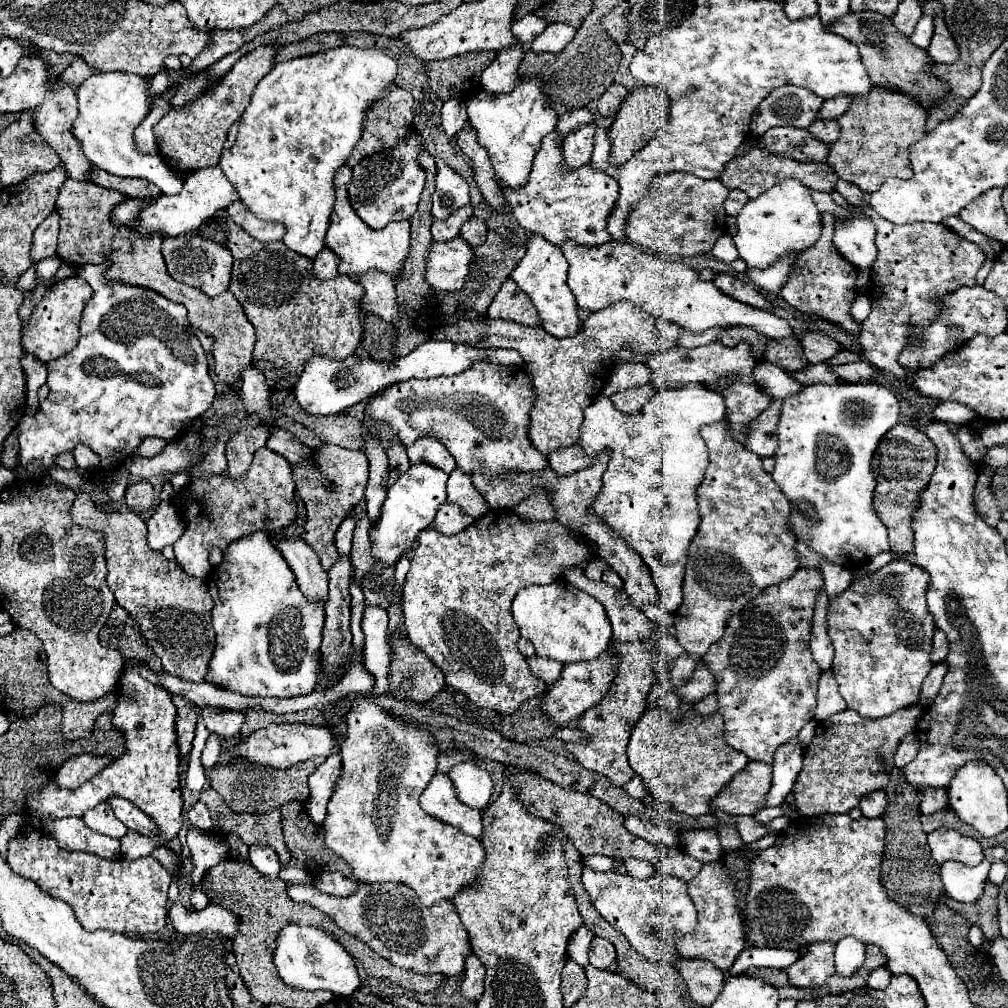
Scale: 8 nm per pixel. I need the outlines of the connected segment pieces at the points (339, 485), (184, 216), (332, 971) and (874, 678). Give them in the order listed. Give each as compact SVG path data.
M322 446L312 450L312 456L292 466L292 478L298 490L298 496L306 504L306 526L302 532L302 540L312 546L312 550L320 556L324 570L328 570L338 558L338 550L334 544L334 534L346 512L350 512L362 498L368 480L368 458L362 450L346 450L340 446Z
M214 166L190 174L178 196L160 196L154 202L146 202L140 198L124 198L118 206L114 206L114 212L110 212L110 220L114 222L114 226L134 228L134 232L138 232L142 238L148 238L154 232L160 232L162 238L176 238L188 230L196 230L206 218L212 218L214 212L224 210L236 200L236 190L230 188L230 182L226 180L226 176L222 176L222 170Z
M290 922L282 926L276 936L274 966L284 984L296 990L330 990L334 994L350 996L360 986L360 974L356 960L342 948L342 944L320 926L302 926Z
M894 558L878 572L852 582L850 588L842 592L842 596L838 596L838 600L830 600L828 636L836 650L832 672L840 684L840 694L846 700L846 706L850 710L856 710L862 718L884 718L918 702L922 680L932 668L930 648L934 620L926 606L926 588L930 584L928 580L928 572L924 572L910 560Z

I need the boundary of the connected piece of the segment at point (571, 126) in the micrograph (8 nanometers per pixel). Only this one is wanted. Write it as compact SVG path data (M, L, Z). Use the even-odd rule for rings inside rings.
M582 108L582 110L574 110L574 112L570 112L570 114L566 114L564 118L560 118L558 120L558 126L556 126L556 130L558 130L558 134L562 136L562 140L568 136L568 134L572 134L574 130L578 130L580 126L584 126L584 124L590 124L594 120L594 116L590 114L590 110L588 108Z

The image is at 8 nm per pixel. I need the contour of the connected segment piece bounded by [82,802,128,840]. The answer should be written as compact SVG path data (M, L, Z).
M100 802L96 808L84 812L82 820L84 820L84 824L90 830L100 832L100 834L106 834L110 838L118 838L120 840L128 832L128 828L118 818L114 818L114 812L112 812L112 808L110 808L108 802L106 804Z

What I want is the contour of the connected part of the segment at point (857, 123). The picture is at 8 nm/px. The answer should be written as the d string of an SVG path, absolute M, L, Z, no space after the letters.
M872 88L868 96L856 96L844 116L838 118L840 138L830 146L828 164L838 178L856 184L864 192L876 192L886 178L910 178L912 166L908 148L926 136L924 124L928 114L918 112L918 104L900 92Z

